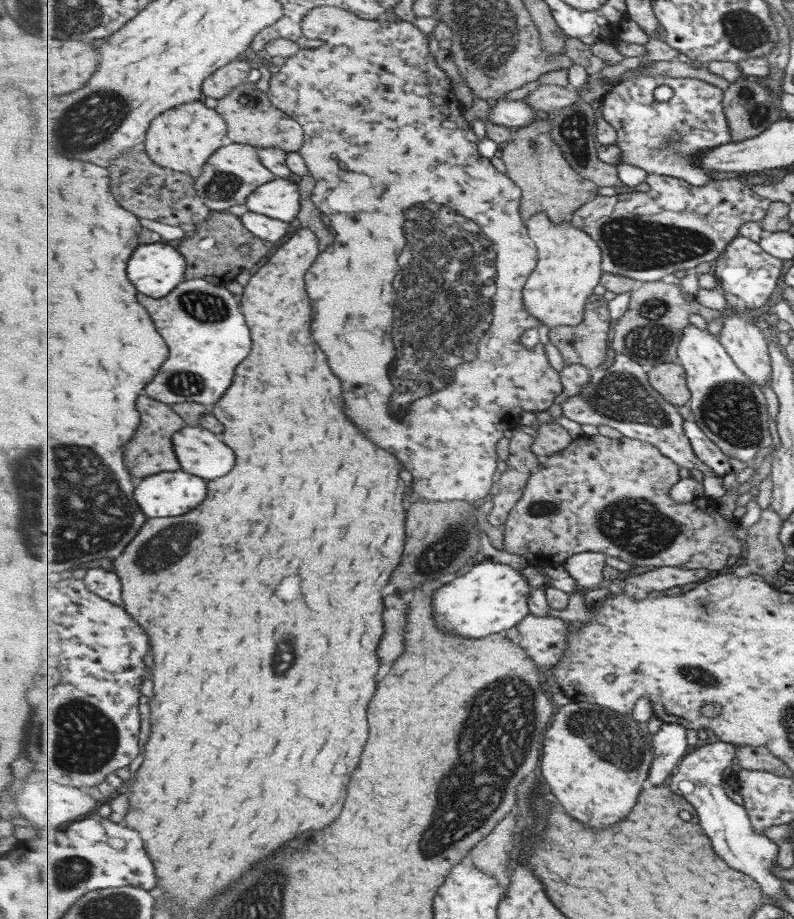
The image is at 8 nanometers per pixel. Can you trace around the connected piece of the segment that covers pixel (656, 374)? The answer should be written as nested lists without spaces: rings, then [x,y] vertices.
[[[680,362],[665,363],[648,370],[652,387],[673,404],[681,407],[692,401],[692,392],[688,386],[688,376],[685,367]]]

